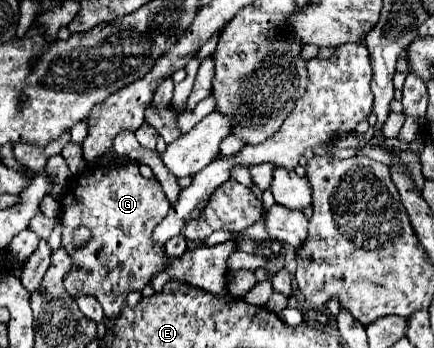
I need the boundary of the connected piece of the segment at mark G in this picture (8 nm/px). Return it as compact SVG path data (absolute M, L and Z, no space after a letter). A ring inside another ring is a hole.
M120 165L114 169L88 169L88 173L76 175L72 183L68 185L68 191L64 191L62 197L62 209L60 209L60 219L62 219L62 247L66 253L72 257L72 269L64 277L64 287L72 297L78 295L92 295L100 301L104 315L108 319L116 319L118 311L122 311L126 303L126 295L134 289L142 291L150 279L168 267L168 255L164 251L162 243L156 243L152 239L154 227L166 217L170 209L168 199L164 197L162 185L156 179L144 179L138 171L138 165ZM80 225L86 225L92 231L92 239L88 241L86 247L76 249L72 245L72 233Z

